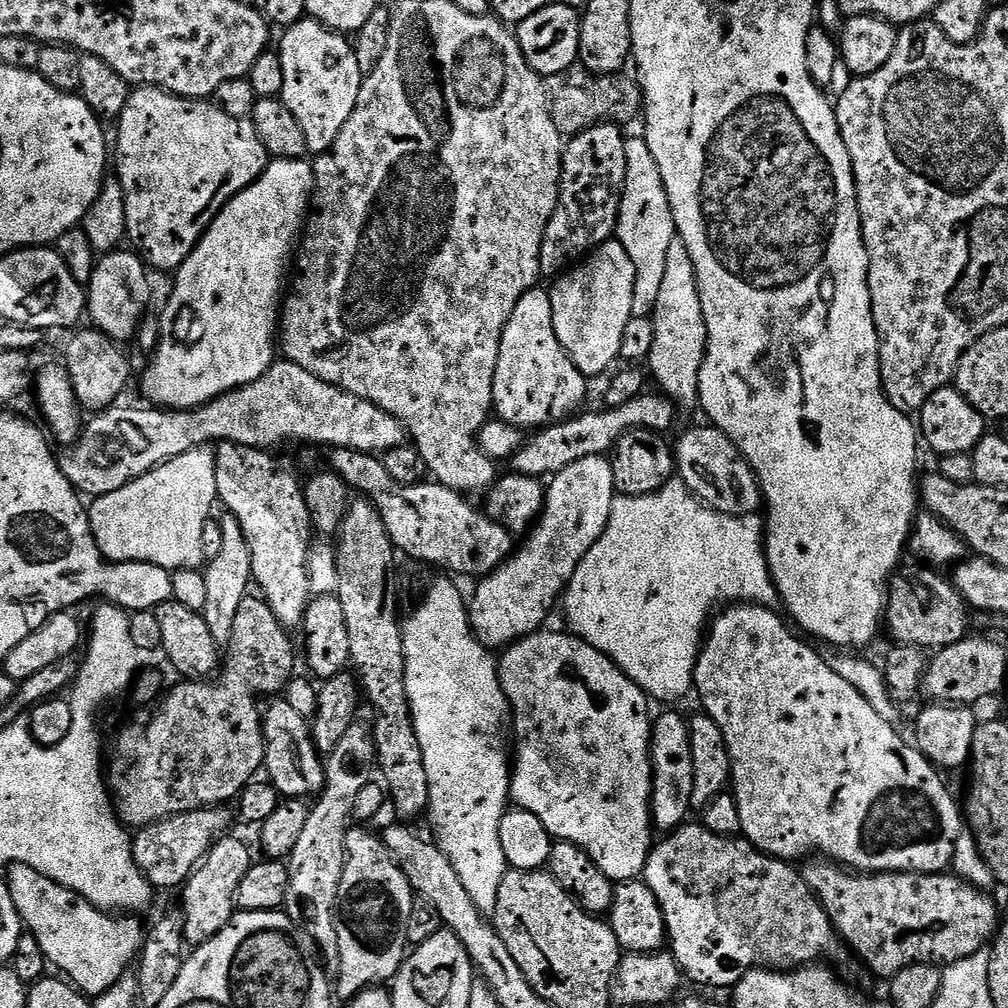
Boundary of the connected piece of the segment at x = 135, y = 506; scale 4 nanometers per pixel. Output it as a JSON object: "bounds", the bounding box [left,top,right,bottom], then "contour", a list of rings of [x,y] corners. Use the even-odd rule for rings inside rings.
{"bounds":[87,447,217,572],"contour":[[[211,447],[195,448],[142,474],[142,478],[122,486],[122,490],[95,497],[87,513],[100,552],[111,563],[152,564],[171,572],[195,571],[206,560],[203,554],[204,530],[210,523],[212,503],[215,505],[217,500],[215,451]]]}

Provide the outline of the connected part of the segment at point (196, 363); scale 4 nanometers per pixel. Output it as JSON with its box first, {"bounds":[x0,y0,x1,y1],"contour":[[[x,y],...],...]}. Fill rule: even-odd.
{"bounds":[144,159,316,410],"contour":[[[273,159],[260,177],[246,190],[242,190],[228,205],[224,211],[218,214],[218,218],[208,227],[204,237],[196,243],[196,248],[184,263],[180,265],[175,273],[176,285],[172,288],[172,297],[164,308],[164,320],[162,319],[163,336],[158,345],[160,357],[149,366],[144,372],[144,396],[145,401],[159,406],[165,410],[183,410],[186,408],[200,408],[204,404],[217,400],[236,388],[244,388],[250,382],[262,378],[265,370],[274,363],[272,347],[278,344],[278,309],[282,304],[282,293],[284,288],[284,275],[289,275],[290,265],[294,260],[294,253],[298,248],[298,241],[301,239],[306,223],[306,217],[310,212],[312,194],[316,191],[316,176],[312,172],[312,164],[307,159],[303,160],[278,160]]]}

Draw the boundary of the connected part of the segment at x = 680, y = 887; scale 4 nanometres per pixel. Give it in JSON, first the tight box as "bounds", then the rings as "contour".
{"bounds":[642,823,838,989],"contour":[[[685,823],[675,829],[671,834],[663,837],[664,841],[657,843],[653,847],[648,862],[644,867],[642,879],[644,883],[654,890],[654,896],[658,898],[664,910],[666,926],[668,927],[668,944],[672,959],[680,965],[681,972],[689,981],[696,984],[705,984],[708,988],[728,988],[731,989],[748,972],[757,968],[767,968],[769,970],[795,970],[805,966],[815,965],[832,947],[838,943],[838,933],[835,925],[832,924],[831,917],[828,916],[819,898],[810,890],[810,886],[805,882],[803,875],[799,871],[792,869],[793,865],[786,860],[778,860],[759,852],[749,840],[737,838],[736,836],[723,836],[714,834],[710,829],[704,827],[703,823]]]}

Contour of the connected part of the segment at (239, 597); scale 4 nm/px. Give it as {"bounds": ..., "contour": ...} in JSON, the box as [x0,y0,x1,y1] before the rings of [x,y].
{"bounds":[202,514,254,642],"contour":[[[228,514],[225,517],[219,521],[223,533],[222,550],[216,558],[207,561],[202,572],[206,582],[206,606],[203,611],[206,626],[210,626],[210,634],[214,634],[214,638],[221,642],[227,642],[234,634],[234,618],[238,615],[238,606],[242,606],[254,584],[252,554],[244,530],[235,516]]]}

